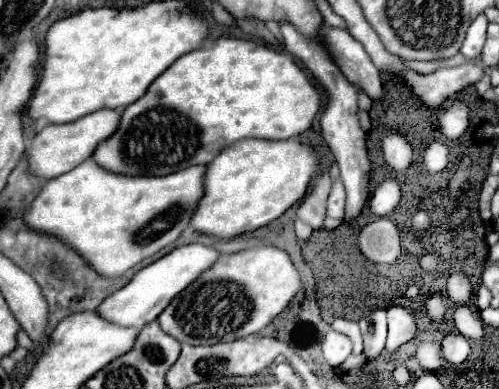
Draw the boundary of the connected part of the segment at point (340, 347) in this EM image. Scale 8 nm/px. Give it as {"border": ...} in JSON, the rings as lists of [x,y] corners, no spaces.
{"border":[[[330,331],[322,341],[322,351],[324,351],[324,359],[328,361],[328,365],[338,367],[352,353],[352,341],[348,341],[348,337],[344,337],[342,333]]]}

